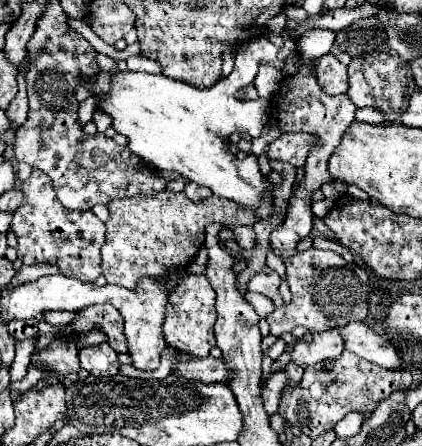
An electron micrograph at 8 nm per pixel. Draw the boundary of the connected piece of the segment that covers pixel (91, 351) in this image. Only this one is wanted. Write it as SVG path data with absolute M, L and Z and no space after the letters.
M99 343L79 351L79 361L85 371L97 377L113 377L119 373L119 359L109 343Z

